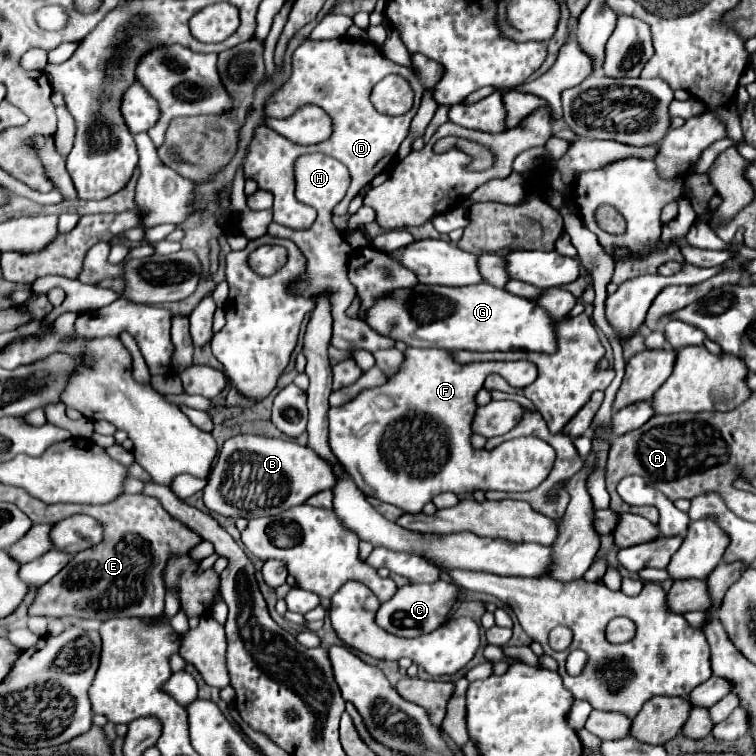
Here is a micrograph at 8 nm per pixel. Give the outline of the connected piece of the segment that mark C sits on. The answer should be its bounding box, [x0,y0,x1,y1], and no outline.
[375,580,459,638]

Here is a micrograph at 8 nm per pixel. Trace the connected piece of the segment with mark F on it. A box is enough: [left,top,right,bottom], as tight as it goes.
[329,348,555,514]

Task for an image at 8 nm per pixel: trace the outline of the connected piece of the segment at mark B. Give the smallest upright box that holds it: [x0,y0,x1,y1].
[203,434,335,520]

